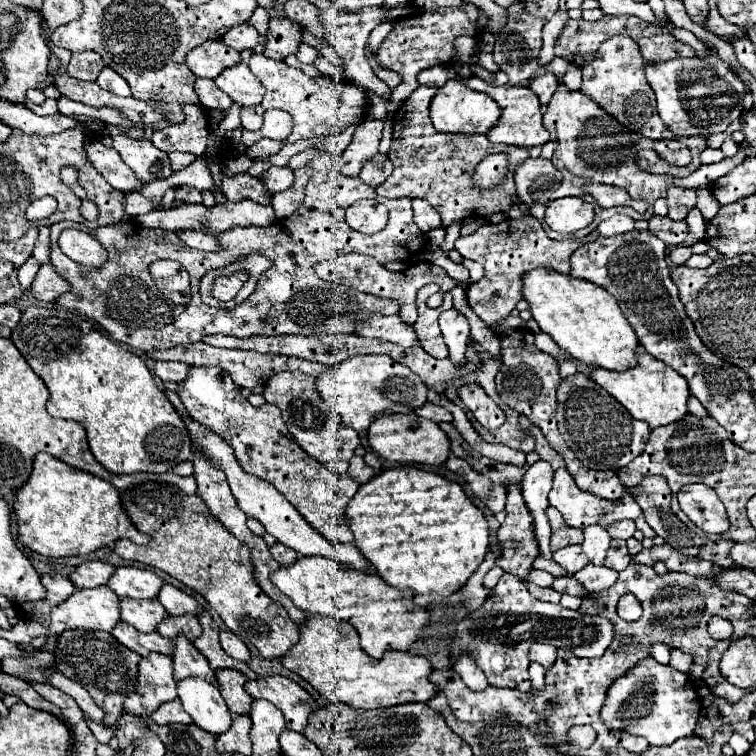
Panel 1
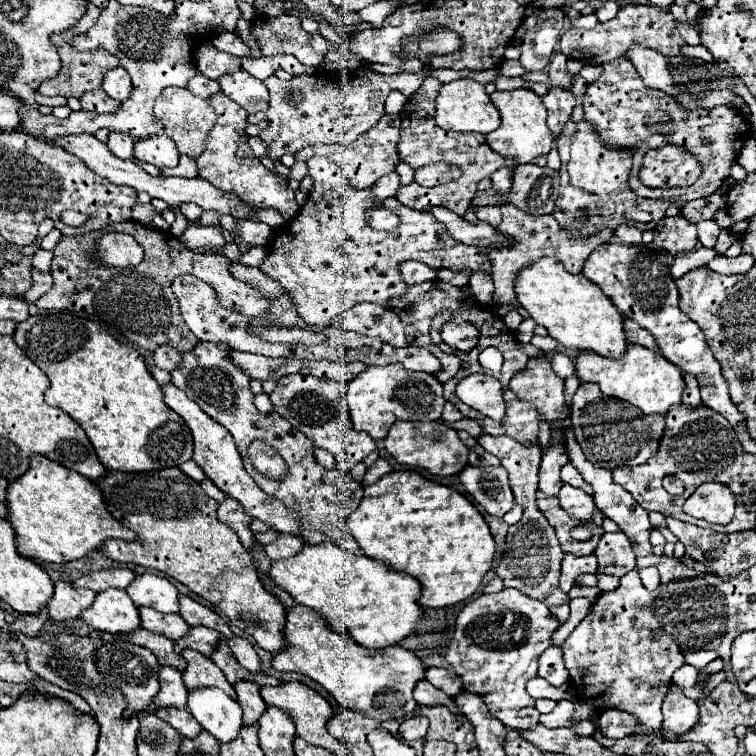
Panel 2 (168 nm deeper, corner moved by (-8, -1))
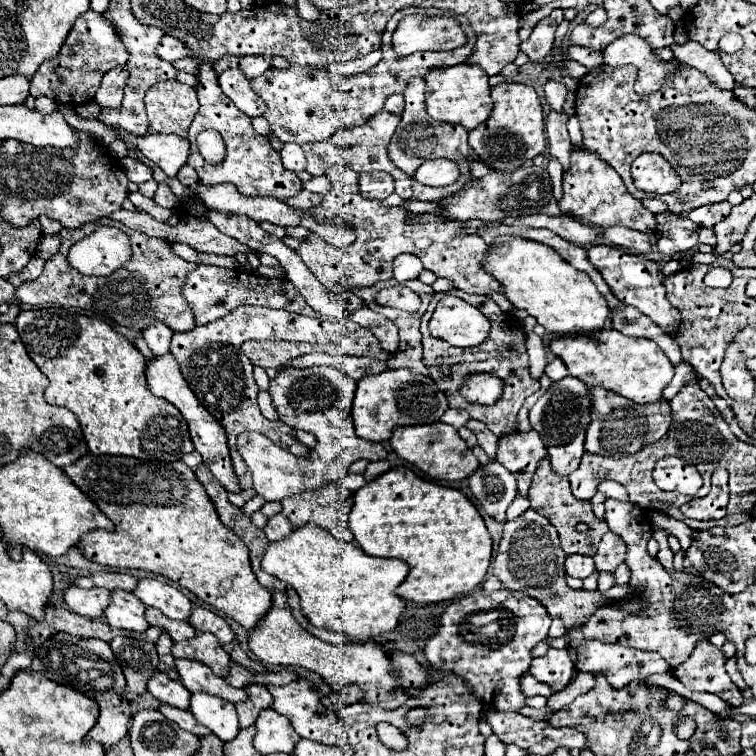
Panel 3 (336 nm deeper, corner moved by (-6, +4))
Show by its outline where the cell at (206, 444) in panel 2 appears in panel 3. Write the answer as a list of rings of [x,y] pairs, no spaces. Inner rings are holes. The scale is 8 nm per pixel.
[[[171,354],[157,356],[157,358],[147,362],[147,384],[149,384],[149,390],[155,396],[161,396],[167,402],[175,404],[175,408],[183,414],[183,418],[187,420],[187,426],[189,426],[195,450],[203,456],[203,464],[211,470],[211,474],[227,488],[227,492],[233,492],[233,494],[243,492],[241,486],[239,486],[237,474],[233,472],[233,464],[231,464],[231,456],[229,456],[229,446],[227,446],[227,440],[225,440],[225,430],[221,428],[221,424],[217,424],[217,420],[213,420],[213,416],[209,412],[205,412],[203,404],[199,404],[197,396],[191,392],[191,388],[183,380],[183,376],[179,372],[179,366],[177,366],[177,362],[173,360]]]

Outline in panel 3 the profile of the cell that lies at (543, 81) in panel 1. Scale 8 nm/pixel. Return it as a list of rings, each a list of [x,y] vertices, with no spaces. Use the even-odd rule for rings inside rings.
[[[549,110],[545,116],[547,126],[547,140],[549,140],[549,154],[557,158],[563,164],[563,170],[569,168],[569,152],[571,152],[571,140],[567,132],[567,114],[561,110]]]

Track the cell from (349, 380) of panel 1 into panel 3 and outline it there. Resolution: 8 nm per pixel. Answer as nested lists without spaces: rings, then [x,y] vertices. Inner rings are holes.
[[[387,368],[377,376],[363,376],[357,382],[357,392],[353,398],[355,432],[359,438],[383,442],[391,438],[391,430],[395,426],[437,422],[443,416],[445,408],[449,408],[447,398],[429,376],[409,372],[409,368]]]

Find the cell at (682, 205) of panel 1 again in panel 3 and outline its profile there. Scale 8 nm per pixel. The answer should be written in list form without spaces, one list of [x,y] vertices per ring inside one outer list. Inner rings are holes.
[[[727,200],[717,202],[717,204],[707,204],[707,206],[699,206],[695,210],[691,210],[687,216],[699,224],[699,226],[715,226],[719,220],[723,220],[731,210],[731,204]]]

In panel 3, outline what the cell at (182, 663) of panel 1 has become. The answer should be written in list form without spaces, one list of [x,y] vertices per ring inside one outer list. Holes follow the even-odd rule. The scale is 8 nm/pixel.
[[[177,658],[175,664],[179,670],[179,680],[189,692],[203,690],[213,696],[225,698],[233,704],[247,700],[245,690],[233,688],[225,678],[219,678],[217,674],[213,674],[213,670],[207,664],[201,664],[197,660],[187,660],[187,658]]]

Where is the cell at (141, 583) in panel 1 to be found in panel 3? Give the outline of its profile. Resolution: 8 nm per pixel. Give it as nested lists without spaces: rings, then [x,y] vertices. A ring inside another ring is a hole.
[[[155,578],[139,580],[133,592],[145,606],[159,608],[165,616],[175,620],[187,620],[191,614],[191,602],[185,598],[181,590],[171,584],[165,584]]]

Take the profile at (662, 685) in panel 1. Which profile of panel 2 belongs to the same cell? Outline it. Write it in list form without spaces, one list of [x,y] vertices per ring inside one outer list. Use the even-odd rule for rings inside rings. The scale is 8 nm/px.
[[[671,685],[663,701],[663,727],[673,733],[685,733],[695,725],[697,713],[697,703],[687,699],[677,685]]]

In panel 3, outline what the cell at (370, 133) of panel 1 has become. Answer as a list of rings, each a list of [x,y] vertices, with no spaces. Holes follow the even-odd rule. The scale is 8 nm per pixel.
[[[381,110],[377,112],[371,120],[367,120],[363,126],[355,126],[355,128],[345,128],[345,130],[337,130],[335,136],[331,136],[329,140],[325,142],[309,142],[309,144],[303,144],[303,152],[305,152],[305,158],[307,158],[307,172],[311,176],[323,176],[325,170],[331,166],[331,164],[341,164],[341,166],[349,166],[353,168],[357,174],[365,174],[365,172],[375,172],[375,170],[385,170],[389,172],[395,182],[401,182],[397,184],[397,194],[401,198],[411,198],[413,192],[411,192],[411,186],[413,186],[413,180],[409,180],[409,176],[405,176],[405,172],[401,172],[391,160],[389,160],[389,152],[387,152],[387,146],[389,146],[389,140],[395,132],[395,128],[399,126],[399,116],[387,112],[387,110]]]

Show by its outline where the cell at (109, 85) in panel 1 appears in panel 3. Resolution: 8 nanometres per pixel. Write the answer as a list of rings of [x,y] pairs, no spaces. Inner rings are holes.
[[[117,66],[117,68],[109,70],[101,80],[101,86],[95,94],[95,102],[99,106],[119,108],[121,100],[123,100],[123,88],[125,88],[127,76],[129,76],[127,66]]]

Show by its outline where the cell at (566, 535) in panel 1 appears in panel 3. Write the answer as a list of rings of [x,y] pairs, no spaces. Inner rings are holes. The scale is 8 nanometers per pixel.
[[[547,458],[541,460],[541,464],[539,464],[539,468],[537,468],[533,476],[533,482],[529,488],[529,500],[531,500],[531,508],[537,510],[539,514],[543,514],[557,528],[559,540],[561,540],[561,548],[563,548],[565,554],[587,554],[587,556],[593,556],[601,536],[609,530],[605,520],[595,518],[595,514],[591,510],[591,504],[587,500],[577,500],[573,496],[567,478],[559,478],[555,474],[551,474]],[[577,522],[587,522],[591,526],[591,534],[583,536],[583,534],[575,532],[575,524]]]

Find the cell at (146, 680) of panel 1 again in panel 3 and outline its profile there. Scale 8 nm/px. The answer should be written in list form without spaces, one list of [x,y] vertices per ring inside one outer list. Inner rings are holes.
[[[157,672],[151,676],[149,692],[163,704],[183,708],[183,710],[189,708],[191,692],[179,680],[171,680],[165,672]]]

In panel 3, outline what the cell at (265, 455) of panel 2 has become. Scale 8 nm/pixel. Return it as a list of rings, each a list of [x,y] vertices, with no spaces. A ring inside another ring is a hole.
[[[315,366],[305,370],[285,368],[275,380],[271,380],[269,392],[273,396],[273,406],[279,414],[279,420],[291,424],[293,428],[311,432],[317,438],[317,446],[315,450],[311,450],[309,458],[304,458],[281,450],[267,436],[261,436],[257,432],[243,432],[241,436],[237,436],[237,450],[253,472],[253,488],[259,496],[263,496],[265,500],[283,500],[291,494],[319,488],[331,480],[341,480],[355,460],[387,458],[387,450],[383,448],[383,444],[361,440],[355,434],[351,418],[355,384],[357,382],[353,378],[331,366]]]

